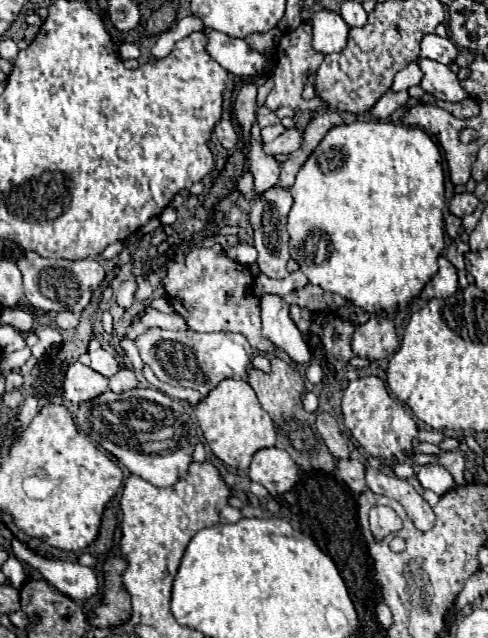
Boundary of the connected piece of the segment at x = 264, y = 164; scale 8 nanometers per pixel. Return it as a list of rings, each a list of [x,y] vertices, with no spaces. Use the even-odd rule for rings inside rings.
[[[250,137],[250,141],[248,141],[246,157],[248,157],[248,171],[254,177],[256,193],[264,193],[278,183],[280,163],[274,157],[264,155],[262,145],[254,137]]]

